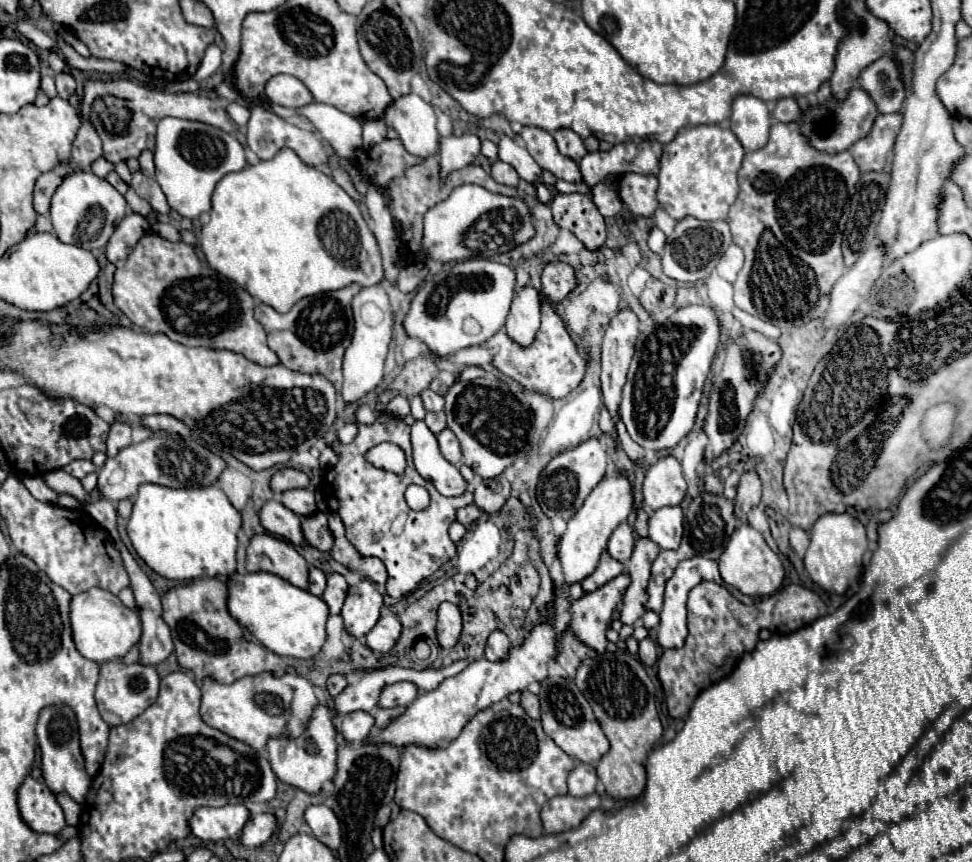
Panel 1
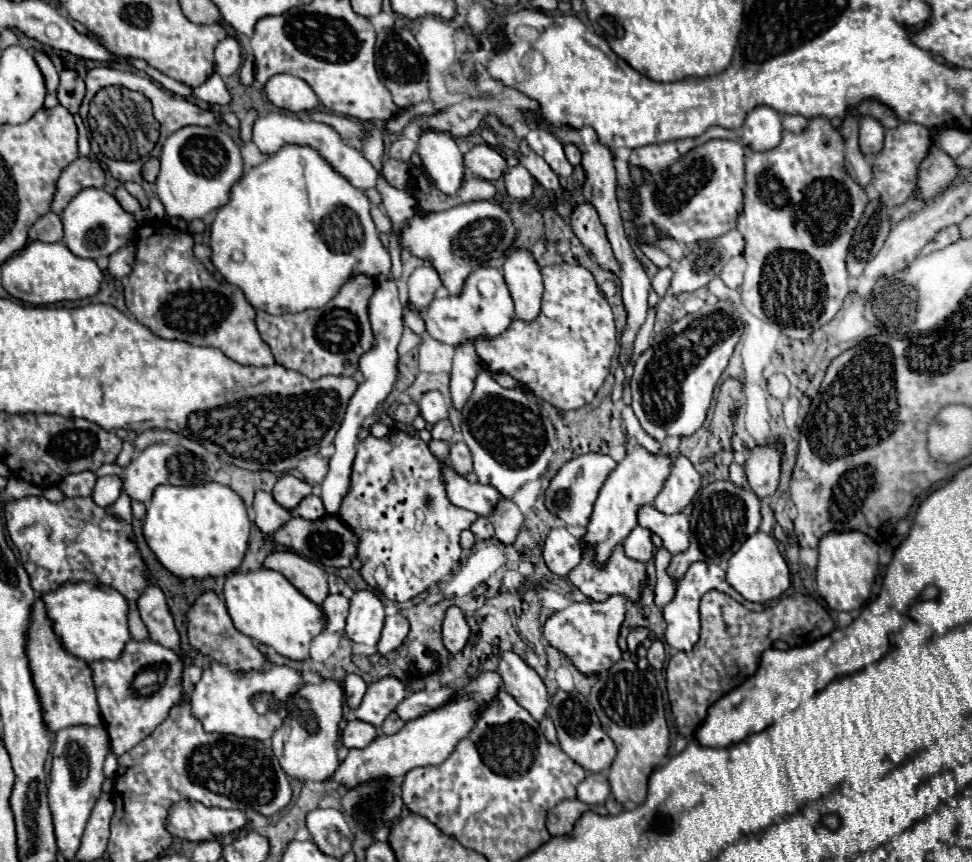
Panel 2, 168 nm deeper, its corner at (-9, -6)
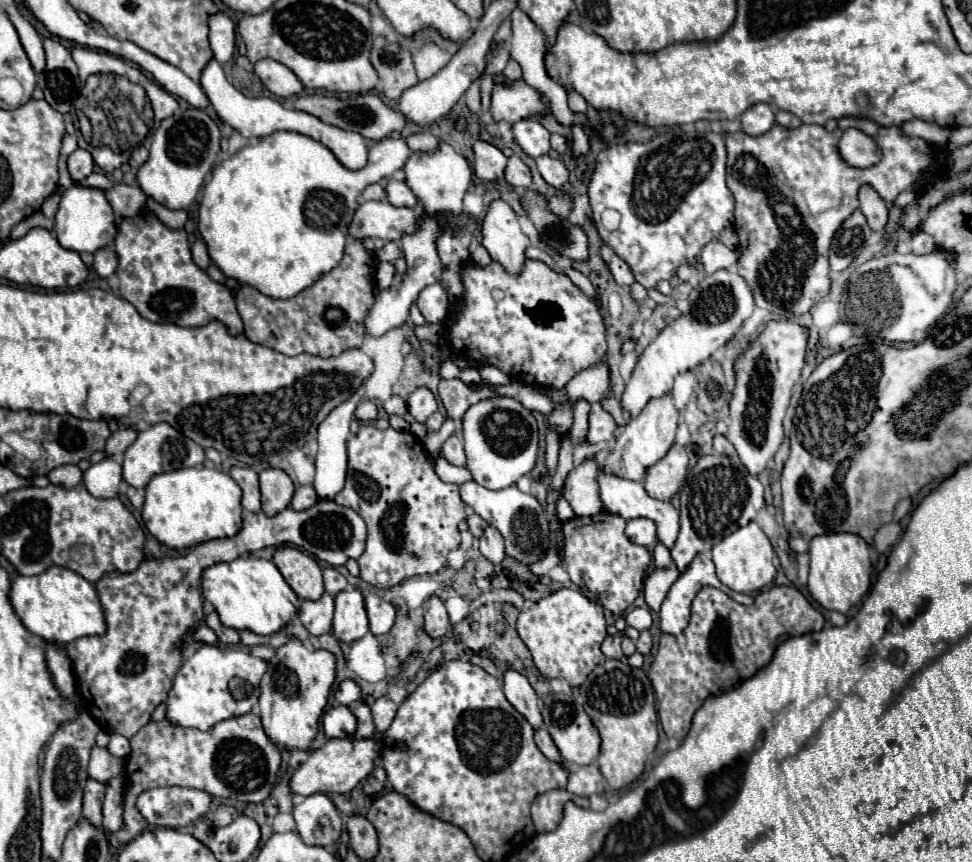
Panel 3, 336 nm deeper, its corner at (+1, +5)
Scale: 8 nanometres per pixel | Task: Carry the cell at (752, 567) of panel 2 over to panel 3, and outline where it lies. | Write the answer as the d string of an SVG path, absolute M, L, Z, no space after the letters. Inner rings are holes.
M754 521L748 523L746 527L740 527L738 531L730 533L718 545L712 547L712 561L716 565L718 579L724 585L728 585L730 589L740 591L740 593L760 591L774 581L776 567L772 563L772 557L774 557L774 549L770 545L768 537Z

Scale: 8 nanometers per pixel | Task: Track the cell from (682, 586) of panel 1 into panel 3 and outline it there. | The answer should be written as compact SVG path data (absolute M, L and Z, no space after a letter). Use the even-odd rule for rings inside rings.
M700 553L698 557L694 557L694 561L688 565L688 569L676 579L676 583L670 587L662 609L660 609L660 629L664 633L672 633L672 635L680 635L688 621L690 621L690 607L692 601L696 597L696 593L704 587L714 587L724 591L728 597L732 597L734 601L742 603L742 605L752 605L752 597L744 595L744 593L736 593L730 587L722 585L716 577L714 571L714 563L708 555Z

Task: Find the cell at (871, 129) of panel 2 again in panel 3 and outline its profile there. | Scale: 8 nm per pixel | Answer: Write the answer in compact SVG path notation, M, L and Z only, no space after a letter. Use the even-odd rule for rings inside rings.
M846 129L842 133L838 151L848 165L858 169L868 169L880 161L880 149L876 141L858 129Z

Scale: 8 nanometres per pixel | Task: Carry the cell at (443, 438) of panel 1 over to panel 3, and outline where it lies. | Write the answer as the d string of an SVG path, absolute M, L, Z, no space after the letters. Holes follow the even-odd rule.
M456 435L448 437L442 445L442 457L452 463L452 465L458 465L458 467L464 467L466 465L466 455L464 455L464 447L462 443L458 441Z

